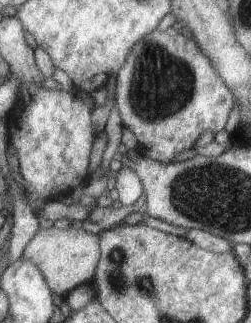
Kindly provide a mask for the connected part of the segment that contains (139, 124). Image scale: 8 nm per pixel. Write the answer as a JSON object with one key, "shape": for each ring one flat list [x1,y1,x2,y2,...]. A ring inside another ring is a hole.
{"shape":[[172,26,165,31,155,28,131,49,125,65,118,73,116,91,122,125,135,134,140,154,164,164,173,163,177,154,193,149,197,139,205,131,219,133,225,129,233,109,233,93,229,91,221,75,215,71,213,62,207,59,207,55,199,49,193,38,185,37]]}

